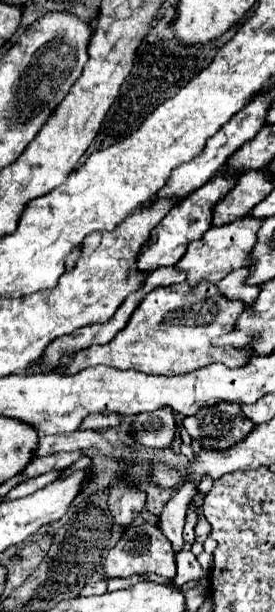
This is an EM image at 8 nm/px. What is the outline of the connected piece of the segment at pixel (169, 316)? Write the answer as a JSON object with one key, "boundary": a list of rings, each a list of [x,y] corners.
{"boundary":[[[187,283],[159,287],[145,295],[139,307],[133,311],[125,329],[107,345],[95,345],[79,351],[63,369],[63,373],[75,375],[77,371],[93,365],[107,365],[115,369],[135,369],[149,375],[183,375],[201,369],[211,363],[223,363],[227,367],[243,367],[251,353],[247,349],[221,349],[211,347],[211,339],[233,329],[237,317],[245,311],[239,301],[229,301],[217,293],[217,285],[201,283],[189,287]]]}

